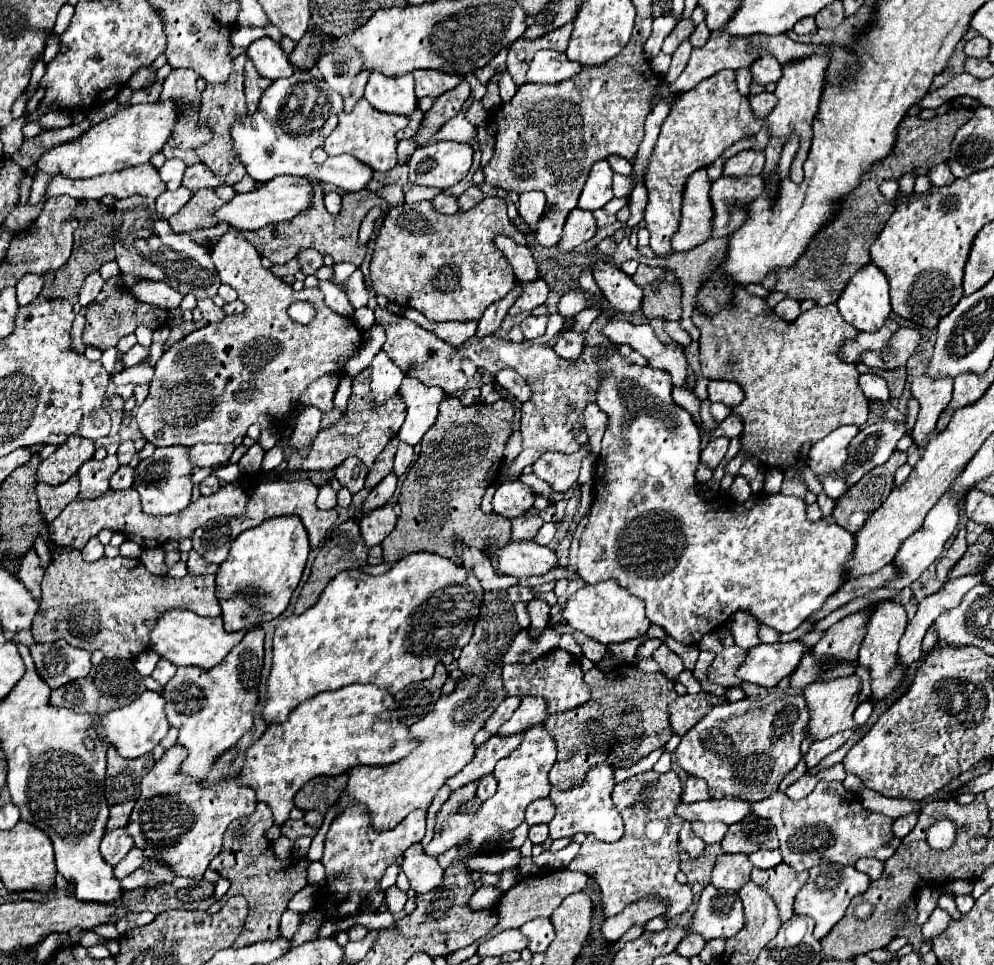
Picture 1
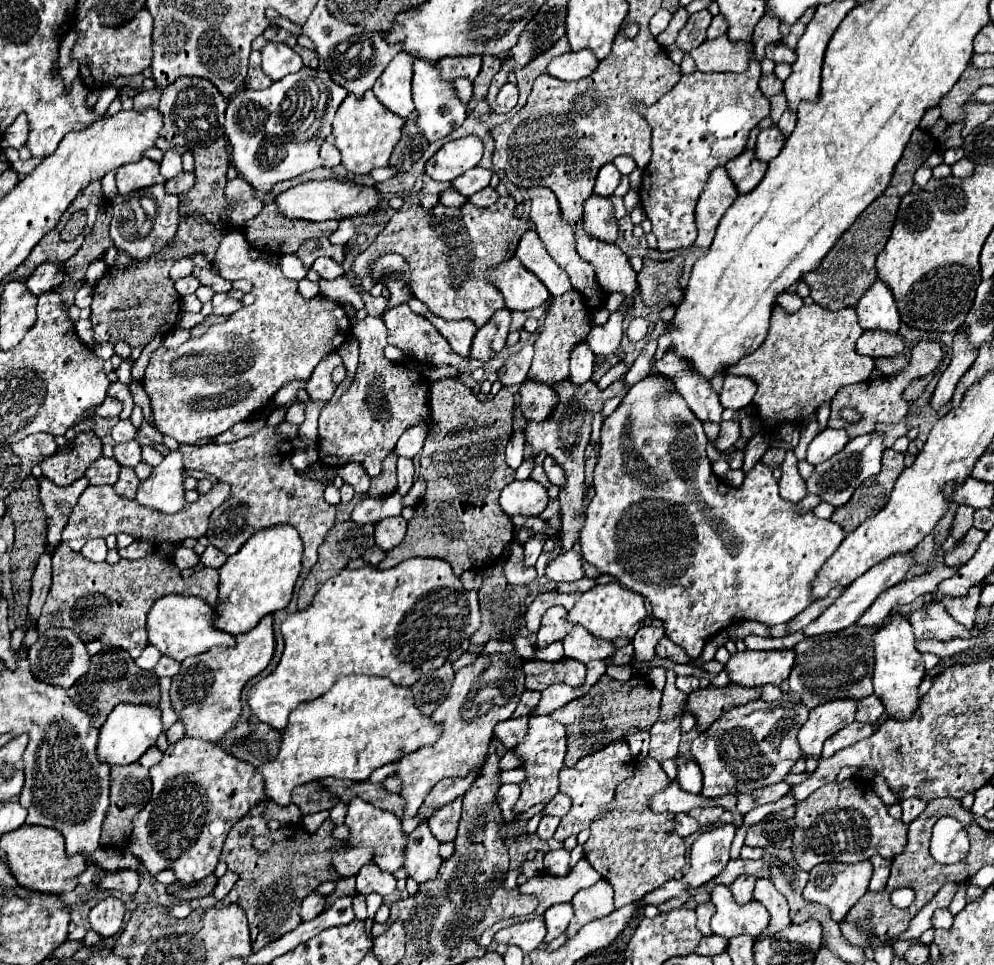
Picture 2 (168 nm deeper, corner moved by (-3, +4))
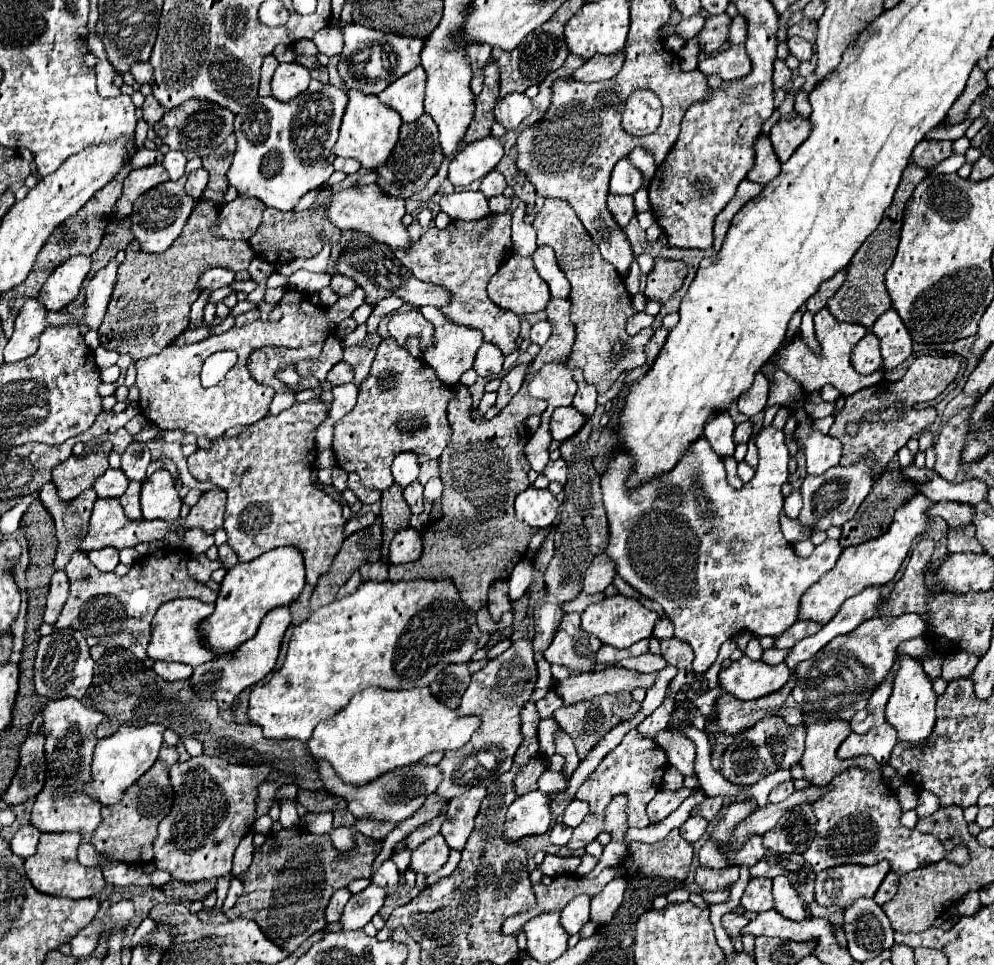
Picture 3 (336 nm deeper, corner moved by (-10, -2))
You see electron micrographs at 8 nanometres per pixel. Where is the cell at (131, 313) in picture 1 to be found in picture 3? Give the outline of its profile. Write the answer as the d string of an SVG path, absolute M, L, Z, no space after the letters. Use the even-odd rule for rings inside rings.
M200 201L194 205L182 235L164 253L142 253L138 241L126 247L126 261L118 267L118 283L98 331L104 349L128 353L134 361L160 353L188 327L190 307L200 295L198 279L202 271L230 267L238 273L248 269L250 257L256 257L254 251L250 253L248 241L216 239L212 231L216 219L218 207L210 201Z

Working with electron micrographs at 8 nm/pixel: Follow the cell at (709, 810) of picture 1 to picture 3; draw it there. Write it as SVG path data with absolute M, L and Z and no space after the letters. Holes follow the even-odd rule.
M660 789L658 795L648 803L648 817L650 817L650 821L658 823L658 821L666 819L672 811L676 811L680 807L684 797L690 797L692 793L694 793L692 789L680 789L680 791Z

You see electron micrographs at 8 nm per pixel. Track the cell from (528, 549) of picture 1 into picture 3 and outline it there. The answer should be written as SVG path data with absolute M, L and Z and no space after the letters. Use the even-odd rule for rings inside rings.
M600 553L592 565L588 567L584 579L582 579L582 587L584 593L602 593L608 585L612 585L616 577L616 567L614 561L608 559L604 553Z

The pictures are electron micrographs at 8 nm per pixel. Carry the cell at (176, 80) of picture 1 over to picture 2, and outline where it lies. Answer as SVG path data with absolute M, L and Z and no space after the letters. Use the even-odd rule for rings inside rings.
M181 77L179 81L167 85L167 89L161 91L159 111L165 121L161 137L189 149L213 145L223 135L225 107L225 97L211 85L211 81L203 77Z

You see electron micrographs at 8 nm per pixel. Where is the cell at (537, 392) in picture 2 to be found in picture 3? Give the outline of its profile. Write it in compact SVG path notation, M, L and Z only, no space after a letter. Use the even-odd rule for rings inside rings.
M558 407L552 415L550 431L556 441L566 441L572 435L576 435L584 423L586 423L586 417L578 415L578 411L574 411L574 407Z

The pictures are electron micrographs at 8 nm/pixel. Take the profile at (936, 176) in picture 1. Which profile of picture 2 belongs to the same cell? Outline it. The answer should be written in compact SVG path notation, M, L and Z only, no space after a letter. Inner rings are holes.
M961 159L961 161L957 161L957 163L953 163L951 165L951 169L953 169L953 173L951 175L955 175L955 177L969 177L971 173L973 173L973 169L975 169L975 165L969 161L969 159Z

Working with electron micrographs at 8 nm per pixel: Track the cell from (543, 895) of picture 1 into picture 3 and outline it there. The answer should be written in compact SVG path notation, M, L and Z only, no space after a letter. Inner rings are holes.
M606 867L596 879L560 875L560 877L554 877L554 881L550 885L536 883L536 885L532 885L532 891L536 895L536 905L528 911L520 913L520 917L506 919L502 931L504 931L504 935L514 935L532 917L536 917L540 913L550 913L550 911L562 911L566 907L566 903L580 893L598 895L606 887L606 883L612 879L614 879L614 869Z

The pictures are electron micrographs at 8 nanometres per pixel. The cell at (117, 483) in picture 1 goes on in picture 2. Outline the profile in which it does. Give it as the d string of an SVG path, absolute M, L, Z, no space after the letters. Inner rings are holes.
M121 467L121 473L119 473L119 479L117 483L113 485L115 491L127 499L133 499L135 493L137 493L137 487L139 487L139 479L135 475L135 471L131 467Z

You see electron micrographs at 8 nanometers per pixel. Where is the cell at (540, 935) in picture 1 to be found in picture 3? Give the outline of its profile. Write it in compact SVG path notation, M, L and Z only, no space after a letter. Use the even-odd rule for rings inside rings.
M578 895L562 909L562 927L570 935L576 935L590 919L590 901L590 895Z

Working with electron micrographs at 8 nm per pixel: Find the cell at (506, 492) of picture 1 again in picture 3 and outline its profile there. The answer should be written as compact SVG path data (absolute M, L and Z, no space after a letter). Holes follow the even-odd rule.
M528 487L516 497L516 517L532 527L550 527L558 515L558 499L548 489Z

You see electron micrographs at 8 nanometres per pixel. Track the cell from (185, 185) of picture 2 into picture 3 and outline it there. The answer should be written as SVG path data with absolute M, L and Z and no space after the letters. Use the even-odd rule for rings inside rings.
M200 167L198 171L192 171L192 173L188 175L188 181L186 181L186 193L188 193L194 201L198 201L198 199L202 197L204 189L206 189L206 183L208 183L208 171Z

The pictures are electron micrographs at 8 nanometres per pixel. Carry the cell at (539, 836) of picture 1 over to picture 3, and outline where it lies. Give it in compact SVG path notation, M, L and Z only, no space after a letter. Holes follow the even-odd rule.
M554 825L552 831L550 831L550 841L554 845L566 845L570 841L570 835L572 835L570 827L566 827L566 825Z

